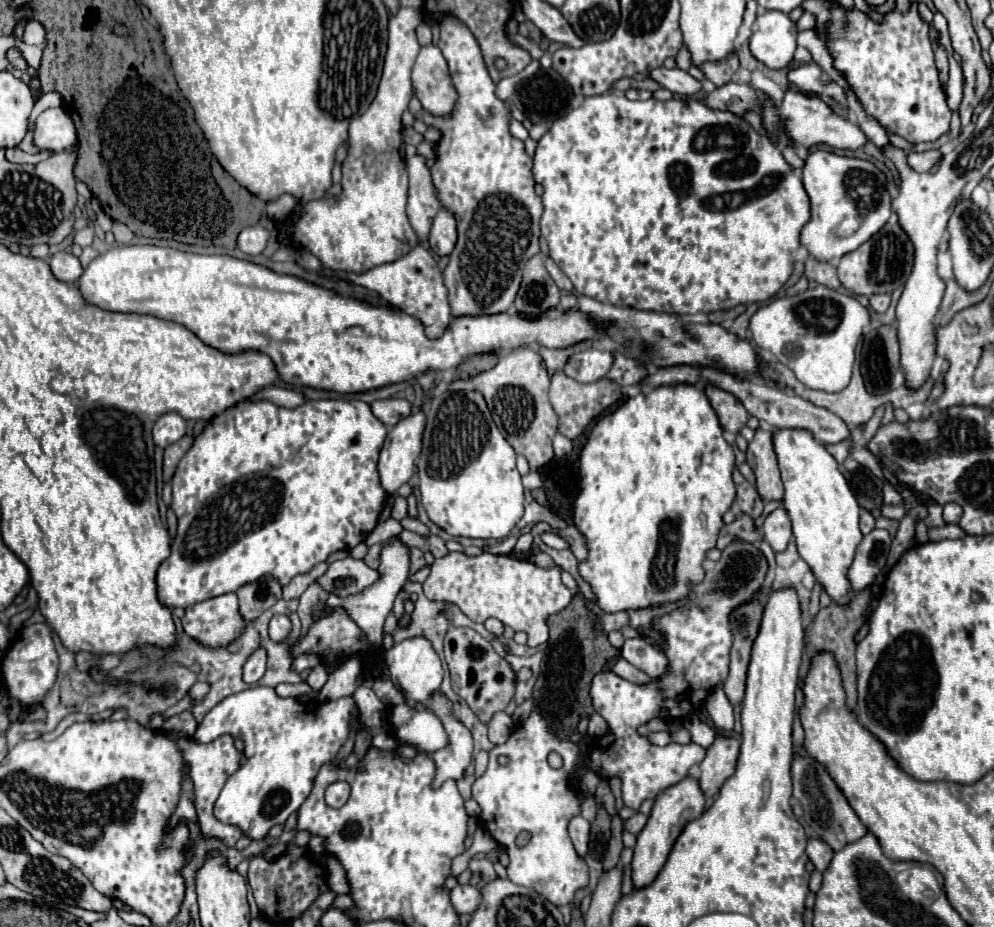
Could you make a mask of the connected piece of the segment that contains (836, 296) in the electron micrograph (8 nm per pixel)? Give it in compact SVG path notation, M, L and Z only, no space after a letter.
M815 286L813 290L807 288L795 296L775 298L773 302L761 306L749 320L751 342L765 352L771 352L781 364L789 366L795 376L809 388L825 390L825 392L839 392L849 384L853 360L855 360L855 346L863 332L863 326L869 324L869 310L863 308L855 298L835 292L827 286Z

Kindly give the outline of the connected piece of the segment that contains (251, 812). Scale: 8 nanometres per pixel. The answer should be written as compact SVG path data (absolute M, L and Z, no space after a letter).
M255 686L225 698L193 734L197 744L211 742L213 734L231 734L245 746L247 762L221 790L215 802L215 816L221 822L237 824L255 840L263 838L271 826L283 824L307 800L319 768L329 764L349 740L353 720L359 720L359 712L349 696L327 702L301 702L281 698L273 688Z

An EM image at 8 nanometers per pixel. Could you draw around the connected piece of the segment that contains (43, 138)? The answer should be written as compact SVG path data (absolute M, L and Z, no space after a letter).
M49 108L39 114L33 130L33 144L39 150L61 152L77 144L73 120L63 108Z

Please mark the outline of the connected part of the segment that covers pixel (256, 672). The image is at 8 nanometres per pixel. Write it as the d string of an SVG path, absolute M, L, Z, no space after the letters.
M259 646L251 654L247 664L243 666L243 680L247 684L257 684L257 680L265 674L265 664L267 664L267 650L263 646Z

